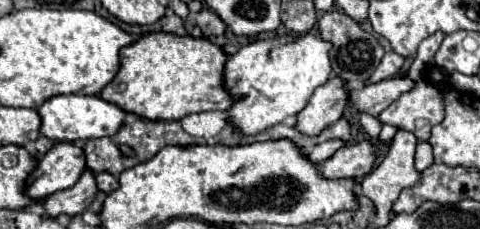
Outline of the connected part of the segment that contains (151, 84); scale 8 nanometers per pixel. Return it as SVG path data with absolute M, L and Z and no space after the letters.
M149 33L135 43L127 45L121 49L121 69L115 75L115 79L101 91L101 97L109 103L119 105L127 113L137 113L145 119L157 121L157 119L183 119L185 115L191 113L201 113L201 111L215 111L215 109L231 109L233 105L233 95L229 93L223 77L223 63L227 61L227 53L223 47L217 43L209 41L207 37L179 37L173 33Z

